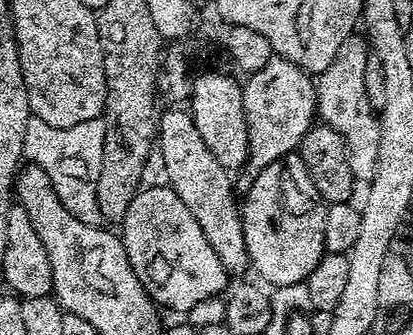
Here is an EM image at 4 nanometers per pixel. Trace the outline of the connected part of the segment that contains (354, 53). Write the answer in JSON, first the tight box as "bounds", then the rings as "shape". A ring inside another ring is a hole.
{"bounds":[315,36,381,183],"shape":[[[364,36],[348,37],[331,65],[319,74],[315,81],[317,90],[316,116],[341,136],[347,147],[347,163],[351,167],[354,182],[368,183],[375,175],[375,163],[379,153],[381,123],[371,106],[371,98],[363,87],[363,71],[367,71],[367,59],[371,56]]]}

